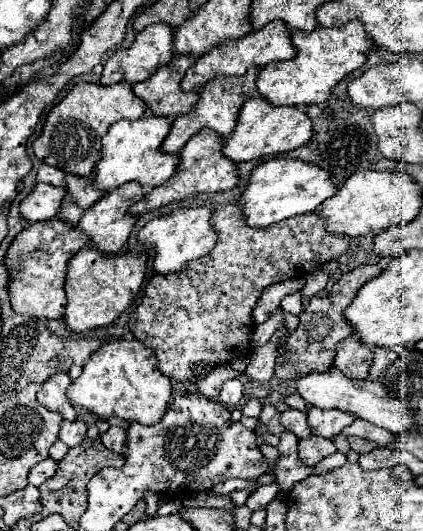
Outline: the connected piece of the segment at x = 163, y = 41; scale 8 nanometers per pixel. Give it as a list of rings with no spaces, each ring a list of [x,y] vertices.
[[[154,24],[136,34],[136,40],[126,50],[116,50],[104,64],[100,86],[112,86],[116,82],[136,84],[150,78],[158,68],[166,66],[172,60],[172,28],[168,24]]]

